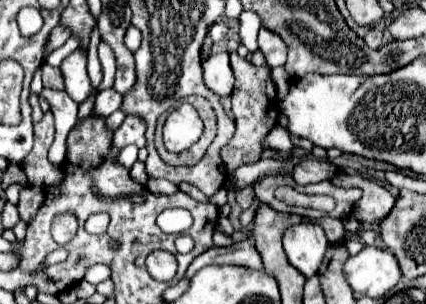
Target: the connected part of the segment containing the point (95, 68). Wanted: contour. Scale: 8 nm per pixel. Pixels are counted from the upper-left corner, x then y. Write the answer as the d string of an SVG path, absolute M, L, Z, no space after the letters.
M93 30L88 47L87 71L91 84L94 88L98 87L103 78L102 68L97 52L99 42L101 42L101 38L99 38L99 32L97 32L97 30Z

